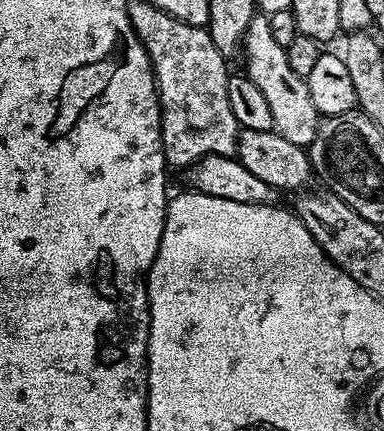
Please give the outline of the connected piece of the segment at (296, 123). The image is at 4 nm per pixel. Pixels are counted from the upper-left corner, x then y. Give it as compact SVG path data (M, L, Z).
M267 16L253 17L244 36L242 57L243 60L248 60L246 75L258 87L258 91L262 91L262 95L266 95L266 104L270 107L273 130L287 141L303 148L307 147L317 133L320 114L314 107L313 100L310 99L307 80L292 70L287 48L274 40Z

